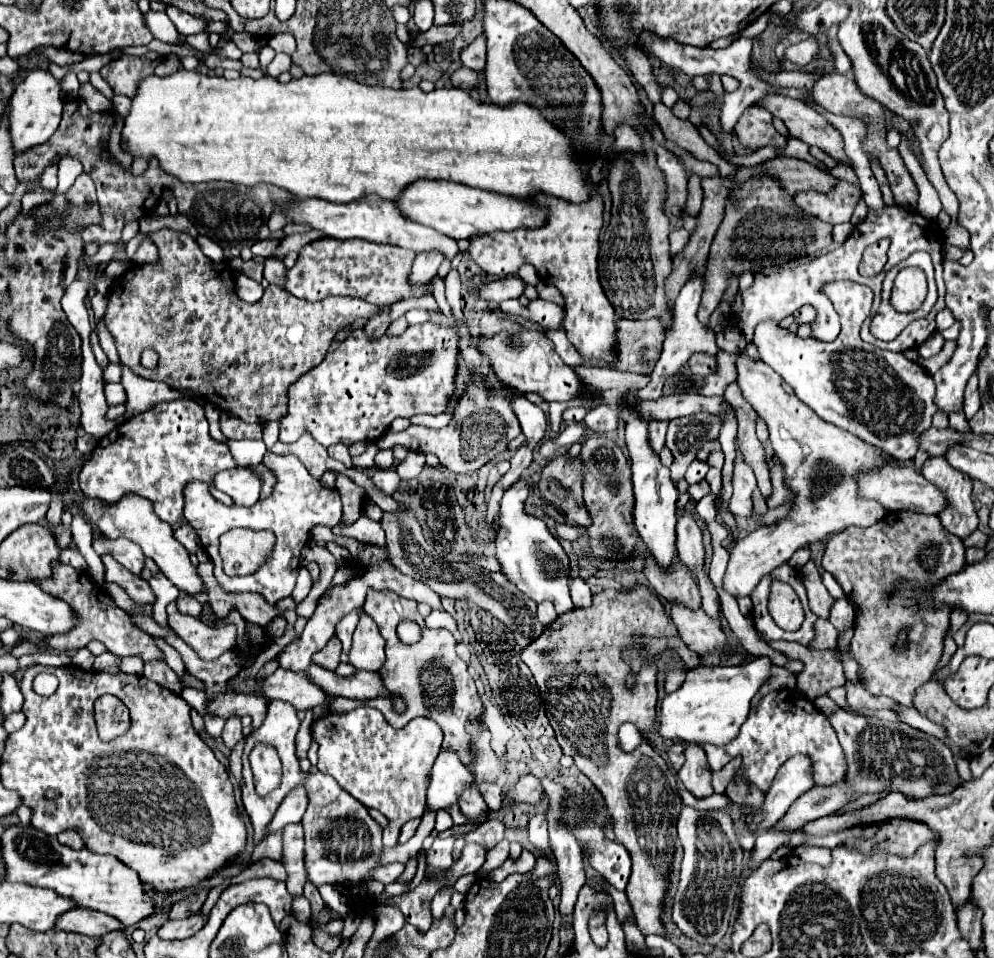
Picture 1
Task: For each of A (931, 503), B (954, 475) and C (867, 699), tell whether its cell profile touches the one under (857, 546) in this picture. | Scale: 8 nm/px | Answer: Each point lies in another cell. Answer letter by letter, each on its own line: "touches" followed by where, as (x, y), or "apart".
A: touches (913, 511)
B: touches (946, 529)
C: touches (877, 694)

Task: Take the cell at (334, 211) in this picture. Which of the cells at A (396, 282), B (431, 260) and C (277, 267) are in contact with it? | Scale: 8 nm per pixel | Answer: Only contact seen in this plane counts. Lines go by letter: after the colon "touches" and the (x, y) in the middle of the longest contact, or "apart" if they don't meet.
A: touches (375, 242)
B: touches (431, 252)
C: apart

